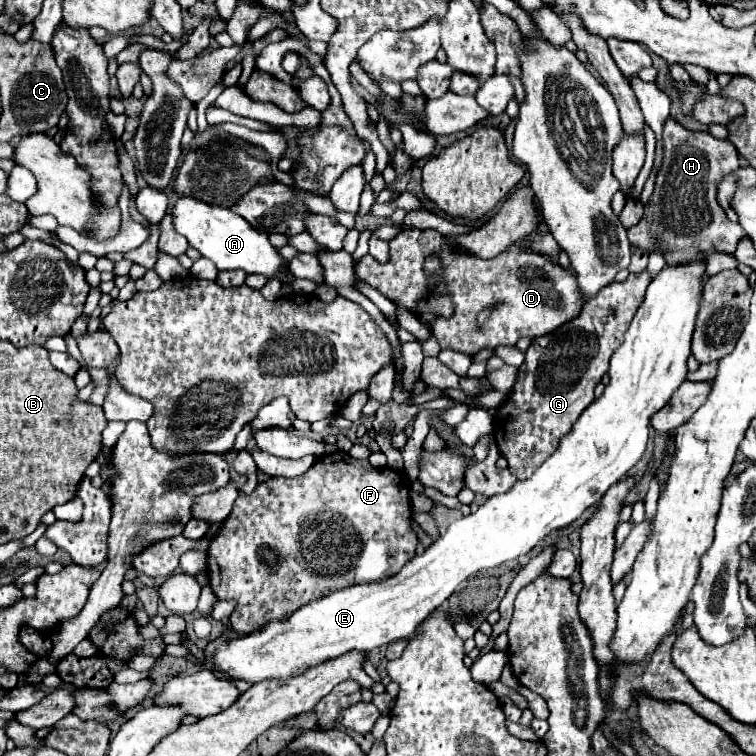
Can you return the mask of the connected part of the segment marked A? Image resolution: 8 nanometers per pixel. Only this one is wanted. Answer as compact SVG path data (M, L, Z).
M179 198L173 210L173 226L179 234L189 240L189 246L199 250L199 254L211 260L219 270L245 270L247 274L263 274L273 276L275 272L285 269L293 278L292 287L295 292L315 294L316 283L303 282L287 269L286 261L277 254L277 250L269 244L269 236L253 230L245 218L237 216L231 210L209 206L205 202L197 202L193 198Z

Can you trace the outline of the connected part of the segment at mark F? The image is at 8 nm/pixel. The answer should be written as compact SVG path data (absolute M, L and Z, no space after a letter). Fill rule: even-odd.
M339 450L339 452L317 458L313 462L313 466L301 476L269 478L269 480L257 484L257 488L251 496L239 494L229 518L225 520L223 532L211 540L211 546L207 552L207 566L209 566L207 574L209 574L209 586L213 588L217 600L237 600L239 602L235 612L229 616L231 628L239 634L249 634L273 618L283 618L283 616L293 614L293 610L299 610L301 606L305 606L311 600L323 598L331 592L343 590L347 586L377 582L377 580L385 580L385 578L397 574L397 570L401 570L405 566L405 562L409 562L409 558L415 556L415 548L417 548L417 534L411 526L411 480L407 478L407 474L403 470L391 470L391 468L377 470L369 464L369 460L355 460L347 452Z

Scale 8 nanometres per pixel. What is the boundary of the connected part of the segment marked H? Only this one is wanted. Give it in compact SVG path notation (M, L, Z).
M667 120L663 128L663 142L665 142L665 162L657 174L655 180L655 190L645 206L645 216L643 220L629 228L629 240L635 248L643 250L653 250L655 246L665 250L667 264L681 262L681 260L699 260L707 258L713 252L725 252L725 254L735 254L737 244L747 236L745 230L737 222L727 220L723 208L717 204L717 182L739 168L739 154L735 146L729 140L717 140L711 134L705 132L689 132L683 126L679 126L675 120Z

